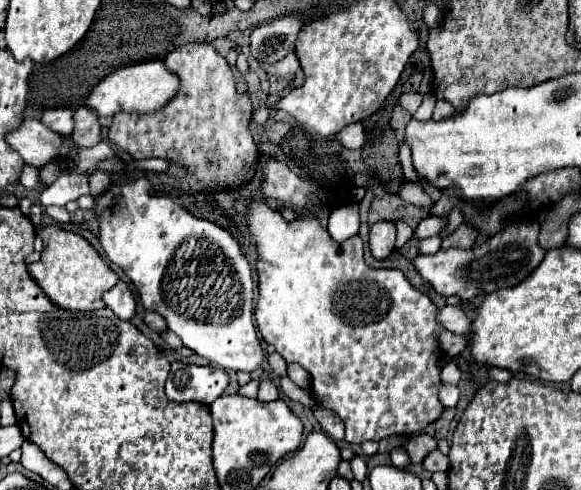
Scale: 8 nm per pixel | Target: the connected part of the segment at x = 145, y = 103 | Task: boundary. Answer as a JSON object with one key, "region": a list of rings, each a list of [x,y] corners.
{"region":[[[150,60],[150,62],[120,68],[118,72],[112,72],[110,76],[106,76],[106,80],[98,82],[92,88],[92,92],[86,98],[86,106],[96,110],[98,116],[112,116],[118,110],[144,114],[144,112],[154,112],[154,110],[162,108],[166,102],[170,102],[176,96],[178,88],[180,88],[178,76],[168,72],[164,68],[164,62]]]}

